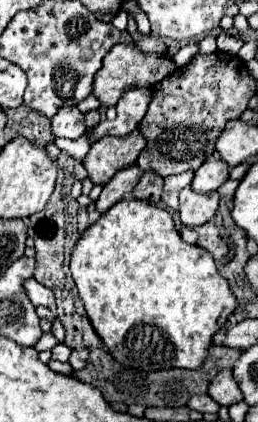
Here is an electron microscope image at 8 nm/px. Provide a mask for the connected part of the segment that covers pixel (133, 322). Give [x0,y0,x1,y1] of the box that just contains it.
[70,197,236,371]

